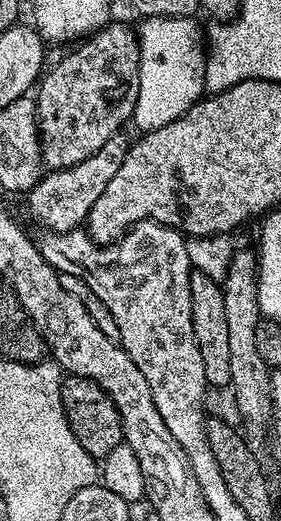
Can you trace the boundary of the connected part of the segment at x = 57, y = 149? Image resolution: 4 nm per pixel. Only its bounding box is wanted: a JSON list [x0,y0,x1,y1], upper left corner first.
[34,23,142,171]

